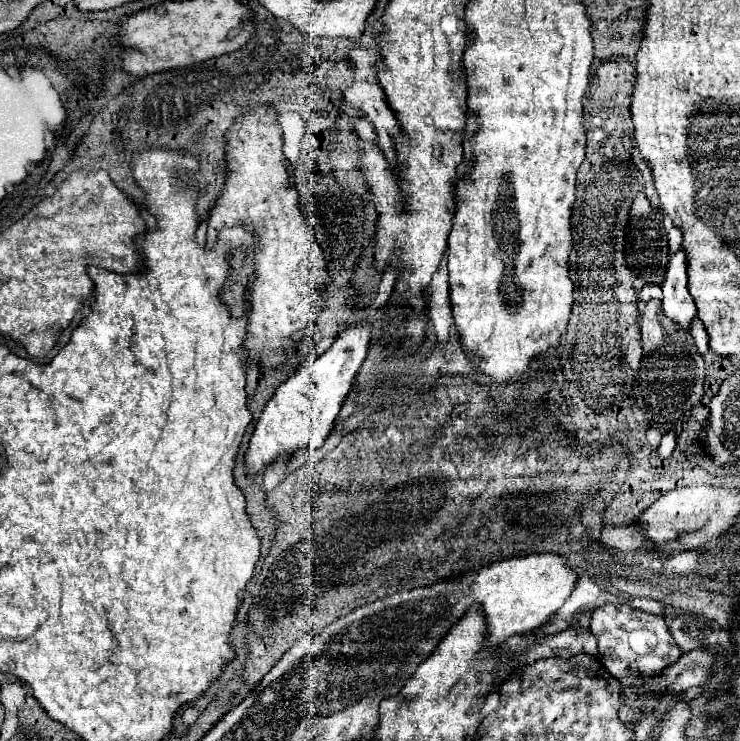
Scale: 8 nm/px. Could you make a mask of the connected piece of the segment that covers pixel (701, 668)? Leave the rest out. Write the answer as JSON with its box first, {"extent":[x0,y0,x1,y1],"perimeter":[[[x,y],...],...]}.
{"extent":[644,650,714,696],"perimeter":[[[694,650],[688,654],[680,656],[680,662],[676,666],[668,666],[660,678],[652,678],[652,682],[644,682],[644,690],[654,688],[656,694],[664,696],[668,694],[678,694],[684,692],[692,686],[700,686],[706,682],[706,678],[712,674],[714,664],[714,652],[702,652]]]}

